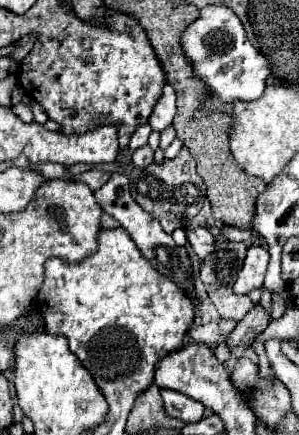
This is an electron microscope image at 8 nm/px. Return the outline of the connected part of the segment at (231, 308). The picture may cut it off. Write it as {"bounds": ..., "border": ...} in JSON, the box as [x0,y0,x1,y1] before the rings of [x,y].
{"bounds":[199,234,253,320],"border":[[[223,234],[215,236],[215,248],[211,252],[211,256],[207,256],[201,264],[199,264],[199,278],[205,284],[205,290],[211,298],[211,302],[215,304],[215,308],[219,310],[221,318],[229,318],[229,320],[241,320],[247,310],[251,310],[253,302],[247,296],[237,296],[233,292],[233,284],[235,278],[243,266],[245,260],[245,252],[247,252],[247,244],[245,242],[231,242],[227,240]]]}

